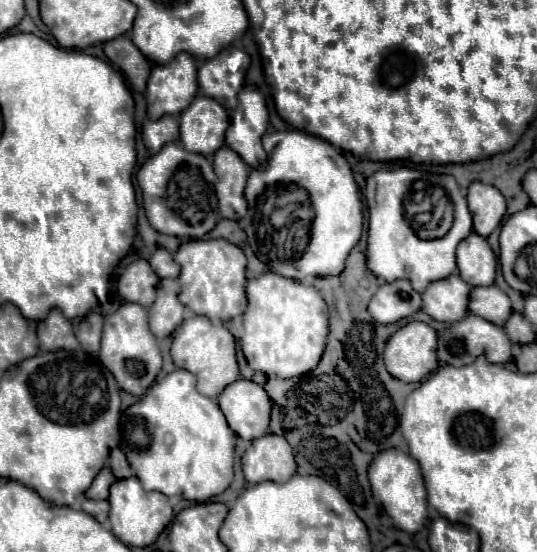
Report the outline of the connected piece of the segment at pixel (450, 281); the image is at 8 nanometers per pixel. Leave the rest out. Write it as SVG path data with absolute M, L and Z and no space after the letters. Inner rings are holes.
M451 274L443 280L431 282L423 296L423 312L427 312L433 320L439 322L459 322L467 316L467 302L469 302L471 286L461 280L459 274Z

